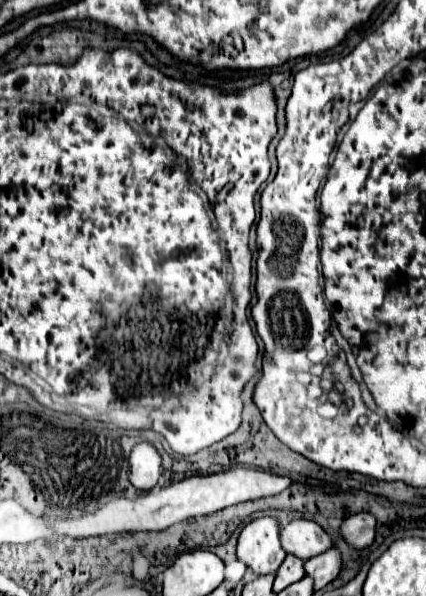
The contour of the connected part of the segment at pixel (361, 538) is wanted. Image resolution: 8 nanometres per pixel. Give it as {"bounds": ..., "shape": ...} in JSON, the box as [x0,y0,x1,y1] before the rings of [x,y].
{"bounds":[341,513,377,549],"shape":[[[357,513],[343,521],[341,533],[349,545],[363,549],[363,547],[371,545],[375,539],[375,525],[377,525],[377,521],[371,513]]]}

